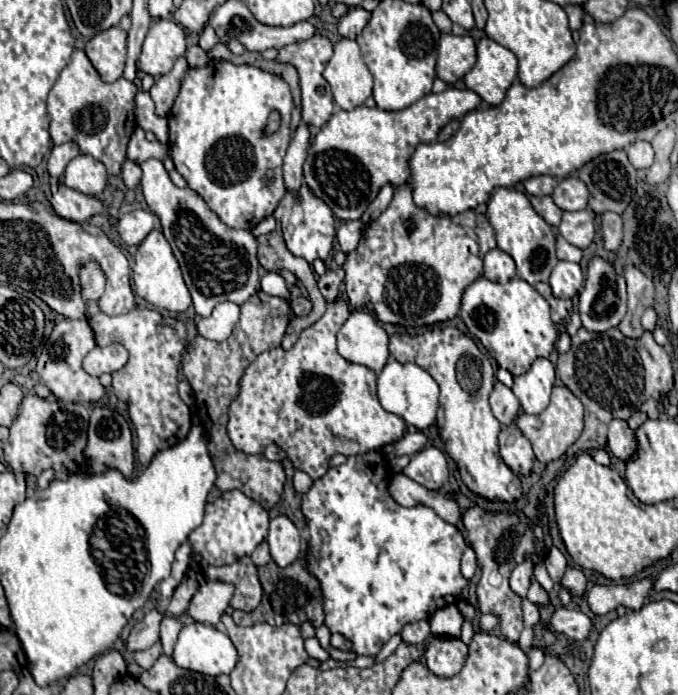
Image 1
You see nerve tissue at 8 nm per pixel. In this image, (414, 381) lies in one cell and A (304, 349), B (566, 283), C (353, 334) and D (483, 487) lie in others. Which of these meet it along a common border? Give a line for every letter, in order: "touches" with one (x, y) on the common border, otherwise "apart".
A: touches (386, 409)
B: apart
C: touches (384, 365)
D: touches (429, 375)

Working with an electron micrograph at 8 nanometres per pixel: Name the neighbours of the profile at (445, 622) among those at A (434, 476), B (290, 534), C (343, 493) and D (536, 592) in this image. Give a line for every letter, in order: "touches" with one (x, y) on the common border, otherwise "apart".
A: apart
B: apart
C: touches (442, 607)
D: apart

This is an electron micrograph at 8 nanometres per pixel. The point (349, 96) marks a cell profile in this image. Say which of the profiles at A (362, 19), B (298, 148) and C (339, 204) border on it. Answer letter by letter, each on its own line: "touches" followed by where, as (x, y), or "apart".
A: touches (347, 37)
B: apart
C: touches (350, 109)

